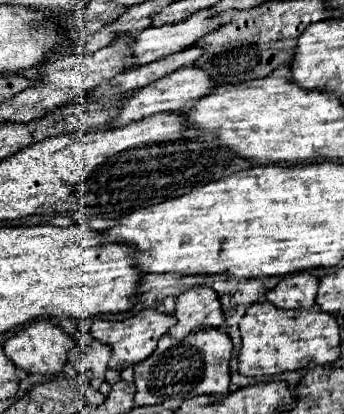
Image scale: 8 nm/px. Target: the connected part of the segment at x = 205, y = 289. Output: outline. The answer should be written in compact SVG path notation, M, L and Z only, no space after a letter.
M195 286L177 296L175 310L177 324L169 330L169 336L183 340L187 334L201 328L223 328L225 316L219 304L219 296L209 286Z

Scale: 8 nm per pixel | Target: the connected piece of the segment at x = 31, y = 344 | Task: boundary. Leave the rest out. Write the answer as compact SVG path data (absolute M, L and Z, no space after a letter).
M35 320L27 328L19 330L15 336L11 336L5 344L5 354L7 358L13 360L15 366L23 368L29 374L43 374L43 376L53 376L61 374L67 354L73 348L73 340L69 334L65 334L59 326L53 326L47 320Z

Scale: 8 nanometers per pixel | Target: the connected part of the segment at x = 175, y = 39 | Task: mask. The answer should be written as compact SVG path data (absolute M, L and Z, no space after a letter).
M199 10L185 18L183 22L161 26L161 28L147 28L143 30L131 50L137 66L161 60L173 52L181 52L185 48L191 48L201 36L213 32L223 22L211 12L211 10Z

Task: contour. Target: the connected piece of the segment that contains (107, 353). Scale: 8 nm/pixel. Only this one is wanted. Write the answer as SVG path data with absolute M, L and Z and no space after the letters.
M99 344L87 358L89 358L89 362L91 362L91 374L93 374L91 386L93 386L95 390L99 390L99 386L101 386L103 380L105 380L107 362L109 362L109 358L111 358L111 348L105 346L105 344Z

